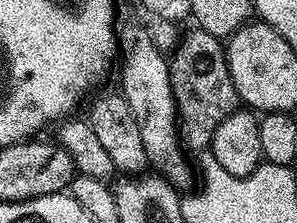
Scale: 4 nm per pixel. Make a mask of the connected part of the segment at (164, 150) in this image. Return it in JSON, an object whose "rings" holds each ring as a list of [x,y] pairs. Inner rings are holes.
{"rings":[[[127,24],[124,28],[122,25],[117,32],[117,44],[122,52],[123,48],[127,48],[123,52],[121,91],[125,102],[129,102],[129,110],[133,110],[133,114],[137,118],[137,126],[141,129],[141,142],[145,142],[148,161],[154,167],[156,164],[159,167],[156,168],[158,175],[164,176],[176,188],[190,189],[193,168],[192,165],[191,168],[187,165],[188,153],[181,143],[179,113],[175,110],[168,57],[159,53],[154,38],[139,24]]]}

